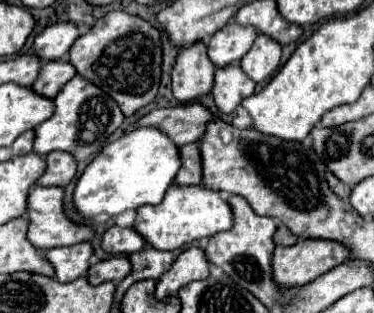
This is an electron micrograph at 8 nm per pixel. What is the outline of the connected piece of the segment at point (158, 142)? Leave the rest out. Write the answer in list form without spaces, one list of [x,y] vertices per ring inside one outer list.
[[[141,126],[125,132],[119,140],[109,142],[81,174],[73,202],[85,218],[97,214],[117,216],[125,210],[137,210],[143,204],[159,204],[181,168],[179,146],[159,128]]]

